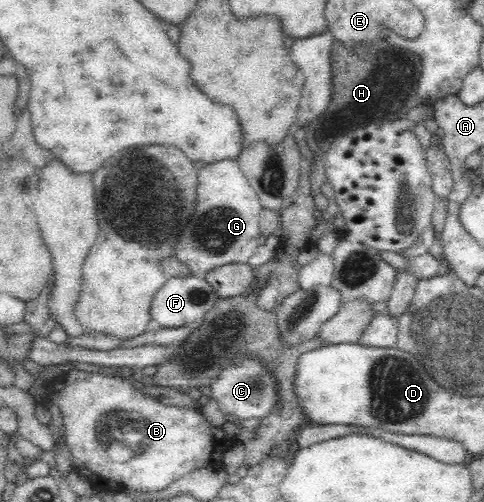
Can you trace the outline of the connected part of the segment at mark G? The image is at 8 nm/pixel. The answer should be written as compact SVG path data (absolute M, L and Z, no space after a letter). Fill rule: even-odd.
M224 159L200 168L196 191L196 211L182 235L178 237L178 245L174 247L172 256L197 275L230 263L247 263L259 246L260 215L263 207L238 162Z

